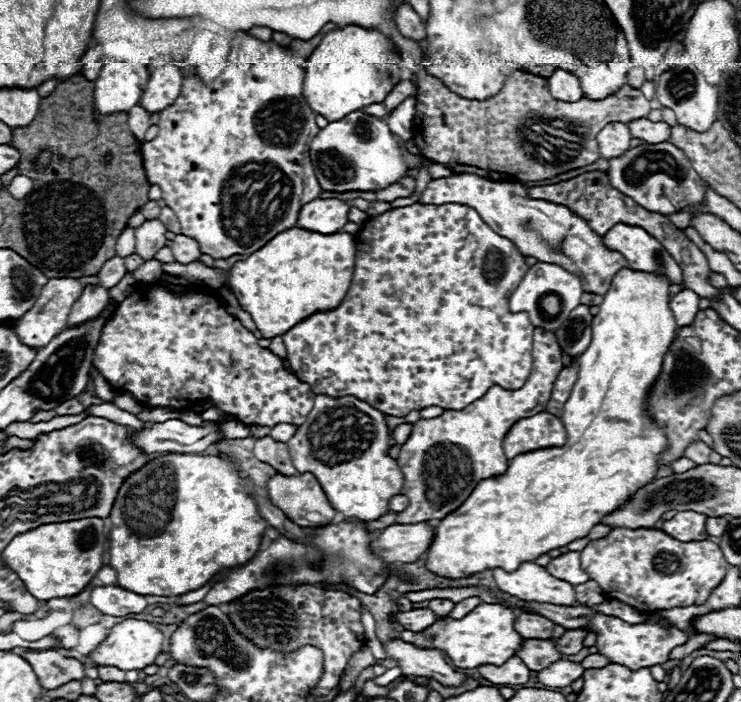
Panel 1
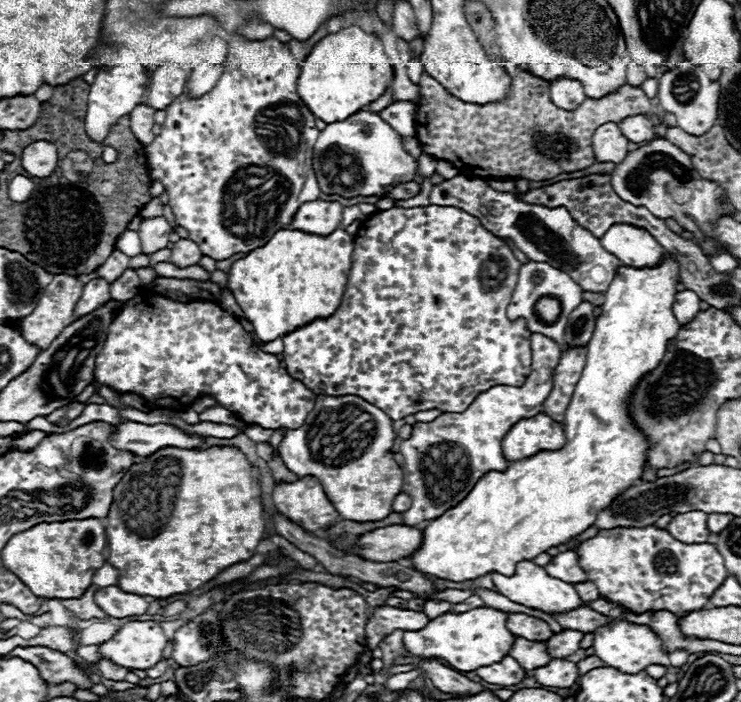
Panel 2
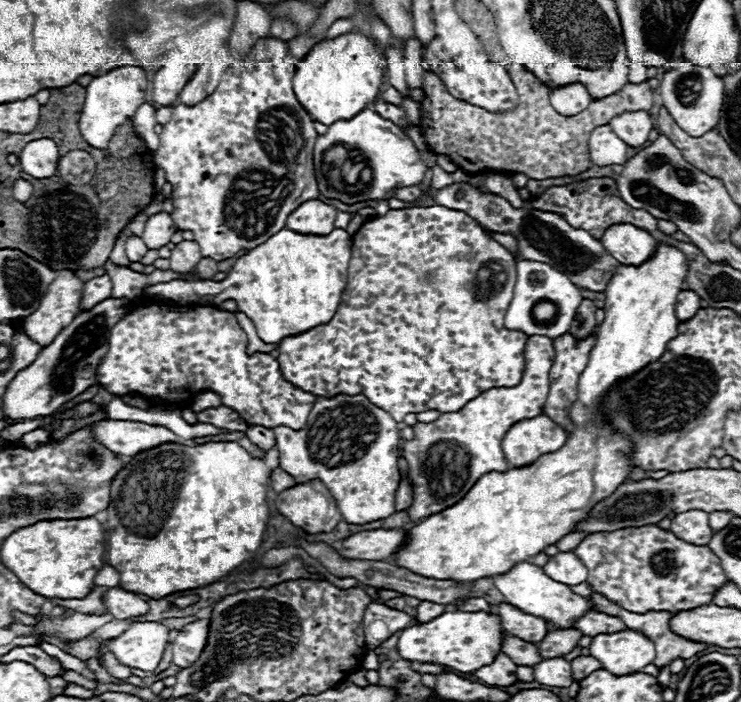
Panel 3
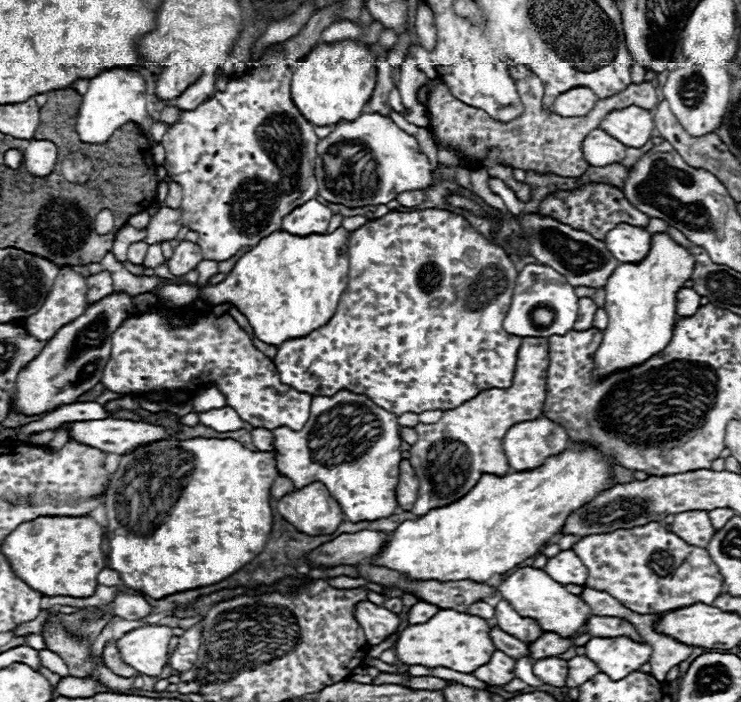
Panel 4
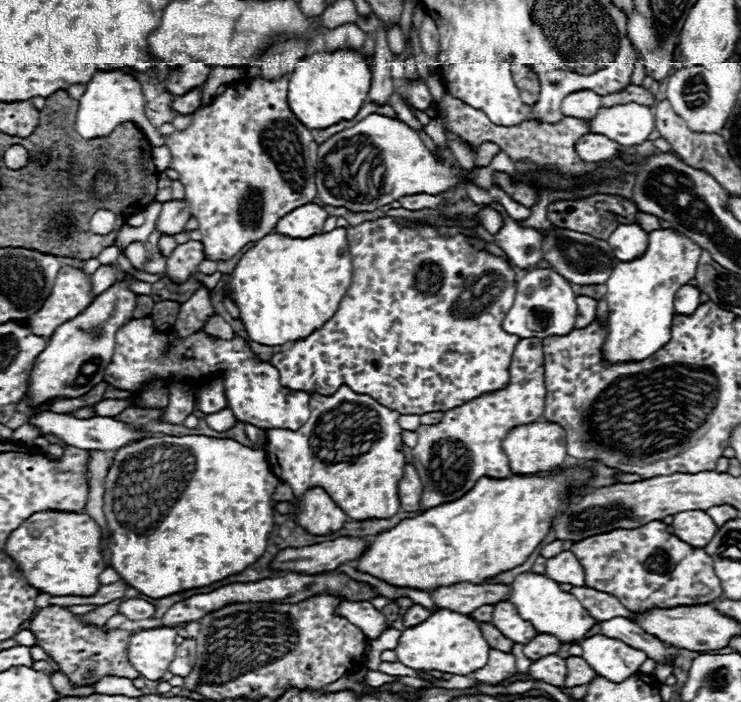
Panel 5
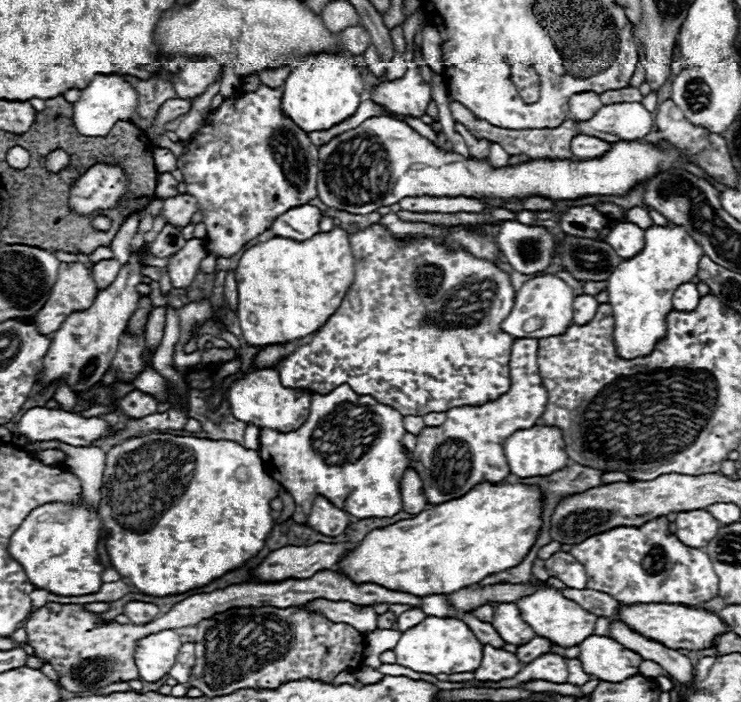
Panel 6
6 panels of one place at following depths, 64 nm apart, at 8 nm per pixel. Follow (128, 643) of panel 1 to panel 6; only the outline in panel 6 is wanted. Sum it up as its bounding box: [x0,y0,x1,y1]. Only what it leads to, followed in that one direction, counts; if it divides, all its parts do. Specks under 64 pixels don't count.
[134,630,180,682]

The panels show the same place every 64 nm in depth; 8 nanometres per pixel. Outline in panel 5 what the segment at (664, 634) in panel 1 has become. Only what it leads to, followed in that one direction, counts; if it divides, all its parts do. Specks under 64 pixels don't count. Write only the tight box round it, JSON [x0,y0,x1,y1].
[580,636,648,682]

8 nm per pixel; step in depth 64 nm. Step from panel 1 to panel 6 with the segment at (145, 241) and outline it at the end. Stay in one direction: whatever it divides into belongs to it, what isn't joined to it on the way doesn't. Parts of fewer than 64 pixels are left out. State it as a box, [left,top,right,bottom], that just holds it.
[162,194,196,228]

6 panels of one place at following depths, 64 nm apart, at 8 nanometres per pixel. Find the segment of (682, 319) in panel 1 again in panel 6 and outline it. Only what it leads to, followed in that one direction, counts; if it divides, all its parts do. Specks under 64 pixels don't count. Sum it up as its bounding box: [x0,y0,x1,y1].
[674,282,700,312]

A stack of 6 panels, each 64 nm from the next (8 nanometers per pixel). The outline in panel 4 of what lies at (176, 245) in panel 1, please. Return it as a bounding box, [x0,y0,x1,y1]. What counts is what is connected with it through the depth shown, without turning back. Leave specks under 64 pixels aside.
[168,242,204,276]

